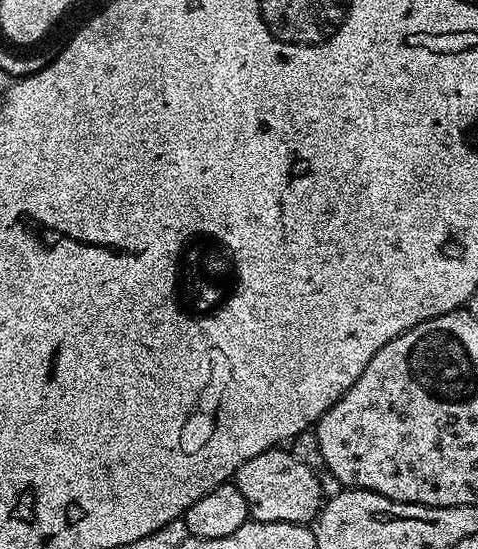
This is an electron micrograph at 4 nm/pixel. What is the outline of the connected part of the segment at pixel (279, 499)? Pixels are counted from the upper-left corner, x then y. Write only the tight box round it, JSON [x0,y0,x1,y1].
[235,446,323,525]

